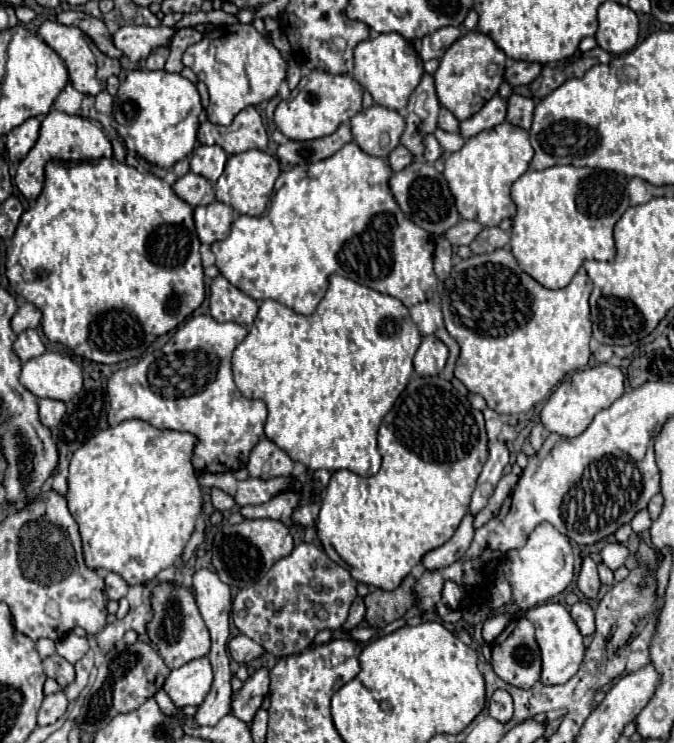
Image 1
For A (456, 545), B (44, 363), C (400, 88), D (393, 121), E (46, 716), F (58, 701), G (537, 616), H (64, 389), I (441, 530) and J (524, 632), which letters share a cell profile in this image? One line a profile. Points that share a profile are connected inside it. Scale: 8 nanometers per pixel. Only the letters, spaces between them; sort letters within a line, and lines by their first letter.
A
B H
C
D
E F
G
I
J

